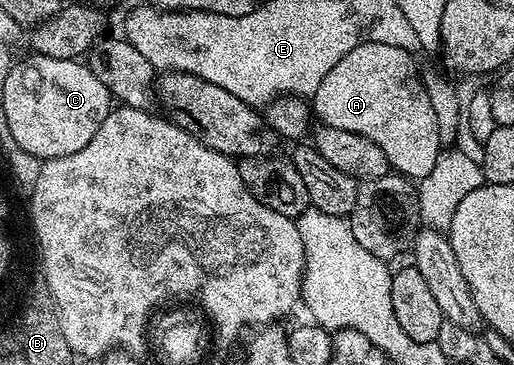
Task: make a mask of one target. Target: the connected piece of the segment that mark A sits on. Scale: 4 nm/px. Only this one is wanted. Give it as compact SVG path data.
M364 43L351 49L323 77L323 85L311 97L311 111L321 118L324 126L347 129L347 133L359 133L375 141L387 153L389 166L396 174L420 181L431 173L443 145L439 141L435 108L431 106L431 97L427 97L425 82L413 58L410 52L395 45Z

